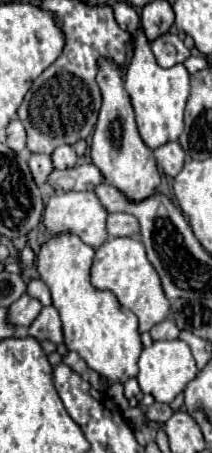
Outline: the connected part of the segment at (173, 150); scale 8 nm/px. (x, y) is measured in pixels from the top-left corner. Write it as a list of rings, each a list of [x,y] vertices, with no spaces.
[[[167,143],[159,149],[153,151],[155,153],[155,159],[157,159],[157,165],[169,175],[169,177],[175,177],[181,169],[183,169],[183,163],[185,163],[185,151],[181,149],[179,143]]]

